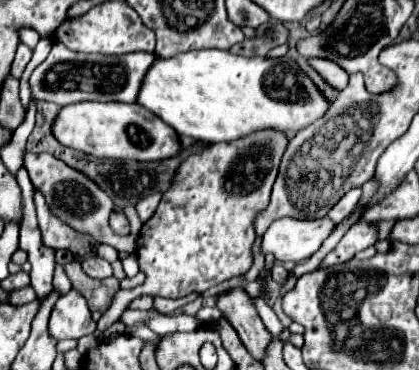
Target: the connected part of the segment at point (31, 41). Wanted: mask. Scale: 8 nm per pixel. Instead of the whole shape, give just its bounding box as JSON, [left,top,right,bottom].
[19,27,41,49]

